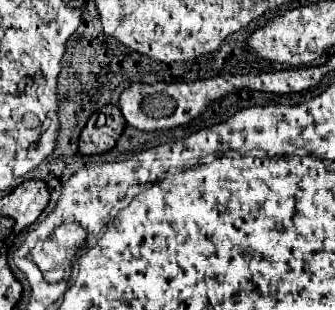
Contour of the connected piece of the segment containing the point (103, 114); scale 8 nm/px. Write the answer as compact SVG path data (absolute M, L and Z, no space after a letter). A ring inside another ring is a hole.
M107 104L93 114L79 138L79 152L85 156L103 154L115 148L115 142L125 130L125 118L117 106Z

